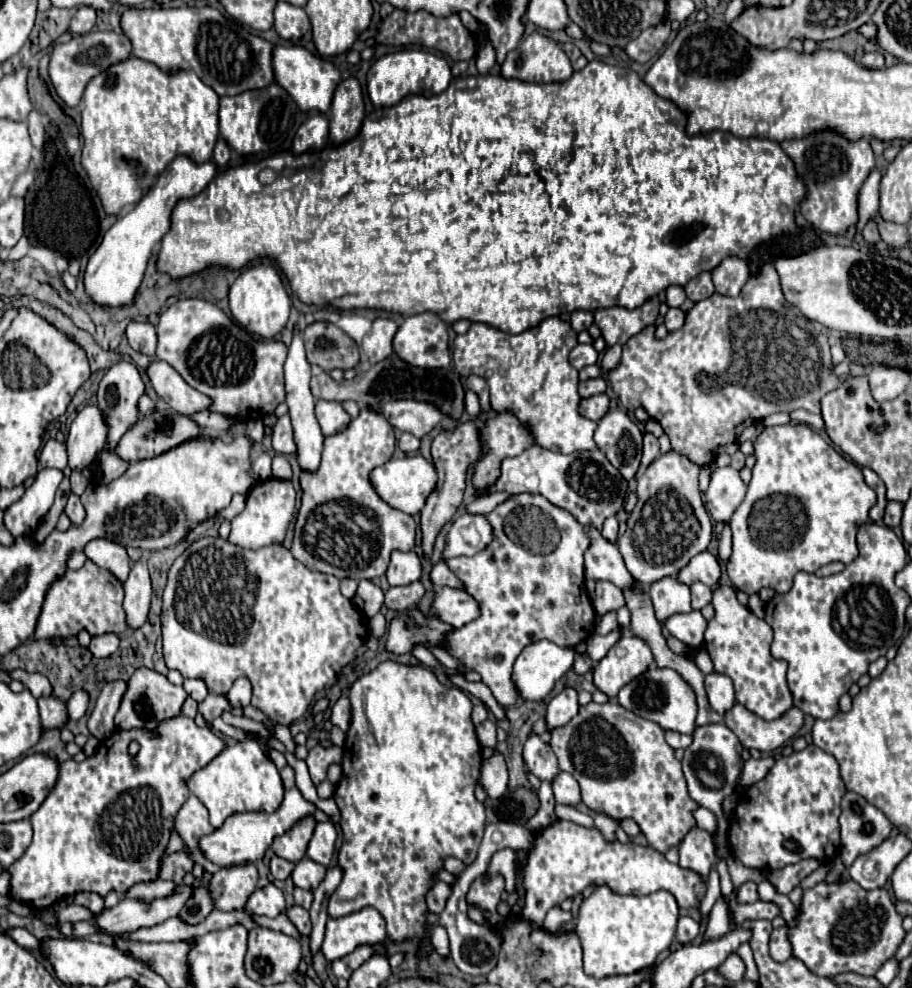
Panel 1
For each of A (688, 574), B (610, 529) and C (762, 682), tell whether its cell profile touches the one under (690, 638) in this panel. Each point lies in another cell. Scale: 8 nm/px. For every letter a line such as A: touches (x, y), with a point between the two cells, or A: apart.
A: apart
B: apart
C: touches (704, 633)

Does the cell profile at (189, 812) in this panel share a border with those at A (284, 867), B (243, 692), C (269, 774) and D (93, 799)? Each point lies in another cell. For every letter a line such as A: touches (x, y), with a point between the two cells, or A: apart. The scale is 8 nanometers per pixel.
A: apart
B: apart
C: touches (205, 807)
D: touches (178, 810)

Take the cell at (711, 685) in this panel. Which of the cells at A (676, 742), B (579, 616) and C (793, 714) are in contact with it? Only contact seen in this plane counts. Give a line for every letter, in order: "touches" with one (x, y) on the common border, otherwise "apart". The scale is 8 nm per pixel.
A: apart
B: apart
C: touches (729, 710)

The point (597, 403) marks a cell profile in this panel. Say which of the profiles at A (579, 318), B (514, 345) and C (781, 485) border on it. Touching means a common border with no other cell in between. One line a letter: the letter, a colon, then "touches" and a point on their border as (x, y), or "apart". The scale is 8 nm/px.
A: apart
B: touches (584, 416)
C: apart

